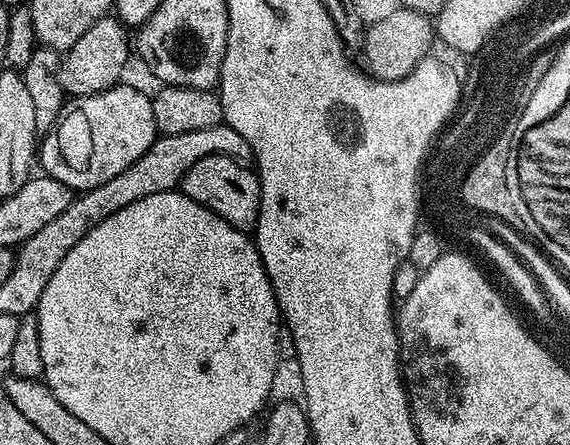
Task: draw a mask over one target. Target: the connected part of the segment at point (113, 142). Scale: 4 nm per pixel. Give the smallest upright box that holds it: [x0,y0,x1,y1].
[40,85,159,193]

